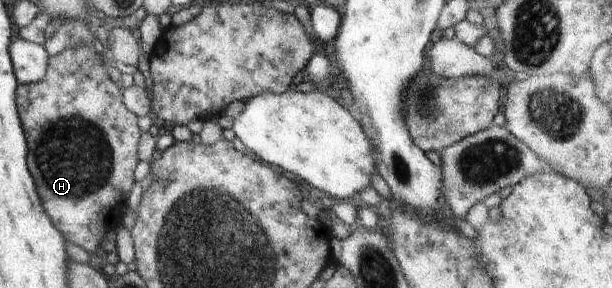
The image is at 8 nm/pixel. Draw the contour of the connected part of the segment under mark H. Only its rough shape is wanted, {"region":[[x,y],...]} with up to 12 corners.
{"region":[[94,44],[16,87],[54,227],[120,225],[141,134]]}

